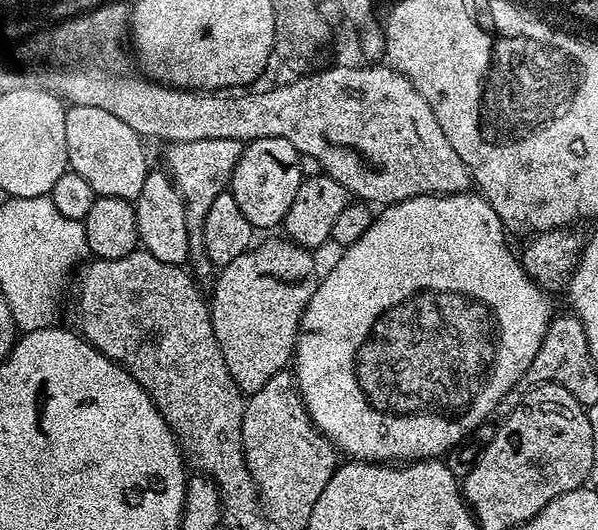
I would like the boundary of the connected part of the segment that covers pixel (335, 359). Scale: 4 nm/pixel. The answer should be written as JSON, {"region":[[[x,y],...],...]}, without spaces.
{"region":[[[469,190],[456,191],[449,195],[417,195],[411,199],[405,199],[399,203],[392,203],[381,208],[382,211],[373,216],[370,221],[368,233],[364,233],[364,237],[360,237],[360,241],[356,241],[352,246],[345,248],[341,252],[342,256],[338,259],[338,264],[327,273],[321,276],[317,289],[312,293],[312,297],[308,301],[308,305],[302,314],[302,320],[298,326],[298,346],[296,348],[296,364],[298,363],[298,371],[296,370],[296,382],[298,391],[302,395],[304,405],[308,409],[308,413],[312,417],[314,426],[334,444],[335,448],[343,456],[349,457],[354,461],[363,463],[388,463],[397,464],[399,461],[417,461],[420,459],[438,459],[445,456],[456,446],[459,446],[482,422],[493,416],[496,405],[504,397],[504,393],[508,393],[508,389],[512,389],[512,385],[516,385],[516,381],[520,381],[520,377],[524,377],[524,373],[528,369],[528,365],[532,365],[539,358],[538,350],[544,341],[544,333],[548,329],[552,318],[552,310],[550,311],[550,299],[545,290],[533,279],[527,275],[526,270],[522,267],[522,260],[517,254],[510,252],[510,247],[506,244],[508,232],[502,226],[500,217],[496,217],[496,209],[492,209],[492,205],[483,199],[481,194],[473,193],[470,195]]]}

